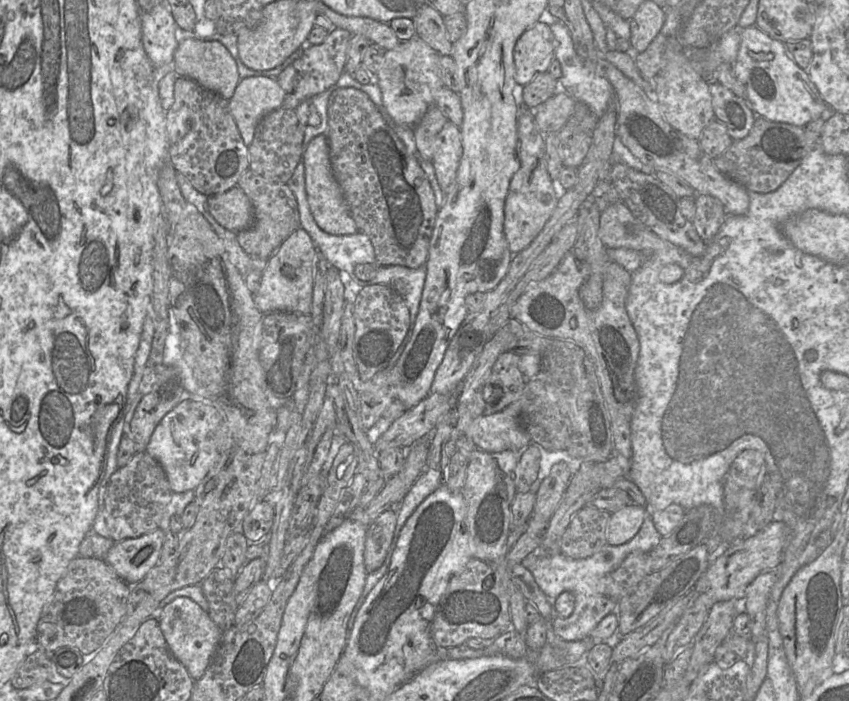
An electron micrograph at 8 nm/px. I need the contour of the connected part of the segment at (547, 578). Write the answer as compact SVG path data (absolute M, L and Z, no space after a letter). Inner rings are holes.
M646 512L641 528L631 540L620 545L607 544L590 557L572 559L561 553L547 556L533 552L522 561L521 564L533 574L536 583L550 601L554 601L564 591L569 591L575 596L572 614L566 618L557 615L551 621L551 627L559 638L564 641L589 639L590 633L599 622L614 612L617 603L604 594L604 576L619 567L630 553L651 552L659 544L662 536L653 522L652 512Z

